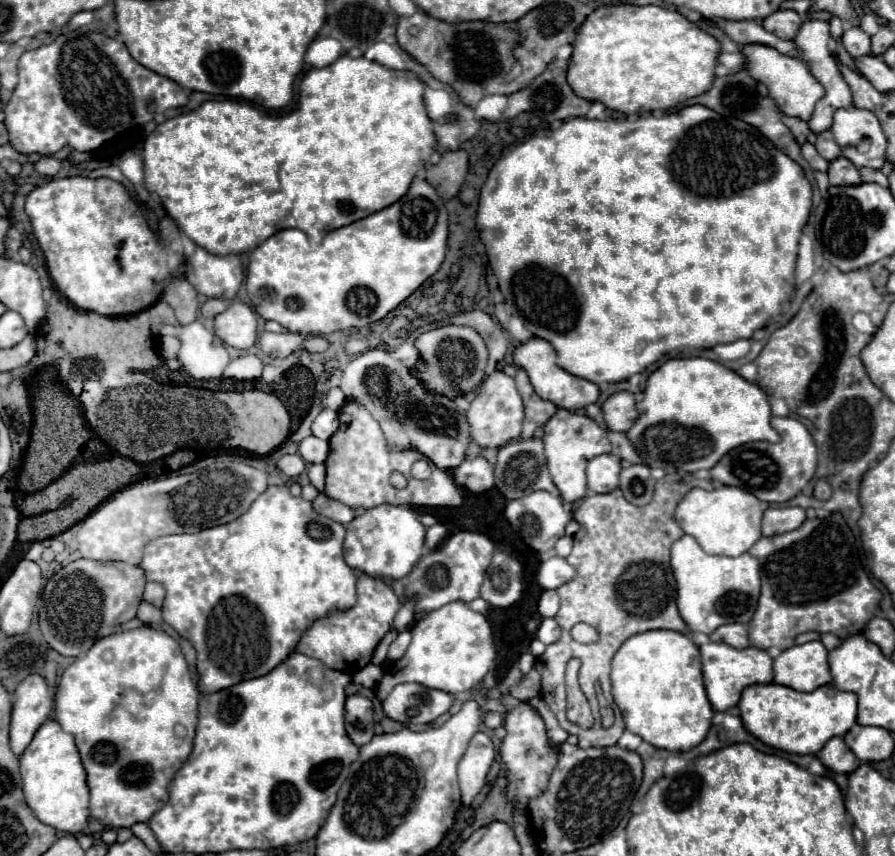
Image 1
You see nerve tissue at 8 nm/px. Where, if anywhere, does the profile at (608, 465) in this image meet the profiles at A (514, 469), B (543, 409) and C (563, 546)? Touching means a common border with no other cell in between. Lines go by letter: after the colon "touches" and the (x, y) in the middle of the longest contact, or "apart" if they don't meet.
A: apart
B: apart
C: apart

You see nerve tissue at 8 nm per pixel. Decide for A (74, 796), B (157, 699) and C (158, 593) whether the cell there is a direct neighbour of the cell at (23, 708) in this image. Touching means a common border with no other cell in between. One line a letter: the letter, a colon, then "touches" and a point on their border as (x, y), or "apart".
A: touches (34, 735)
B: touches (53, 704)
C: apart

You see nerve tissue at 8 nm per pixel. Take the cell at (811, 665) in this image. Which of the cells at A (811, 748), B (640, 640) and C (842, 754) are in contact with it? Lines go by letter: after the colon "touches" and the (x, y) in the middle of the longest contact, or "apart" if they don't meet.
A: touches (800, 690)
B: apart
C: apart

